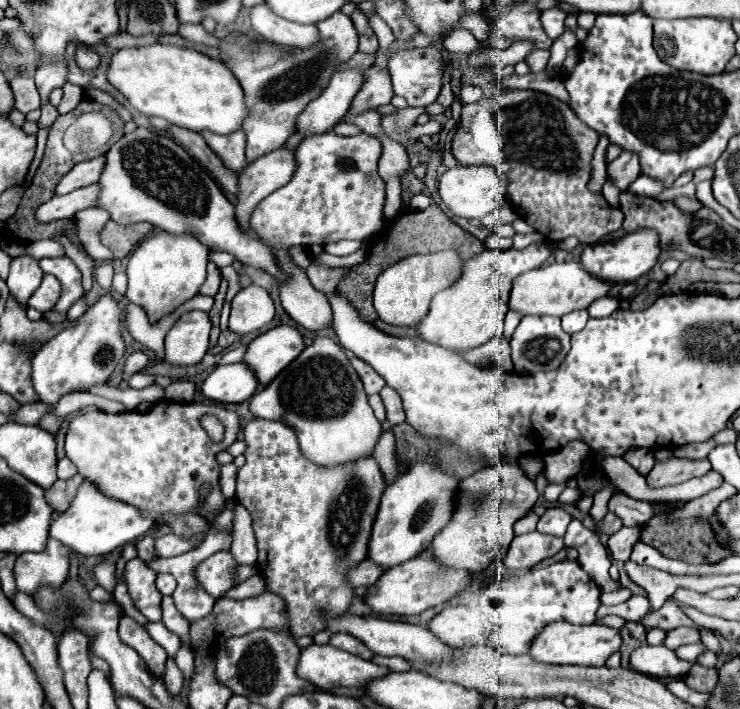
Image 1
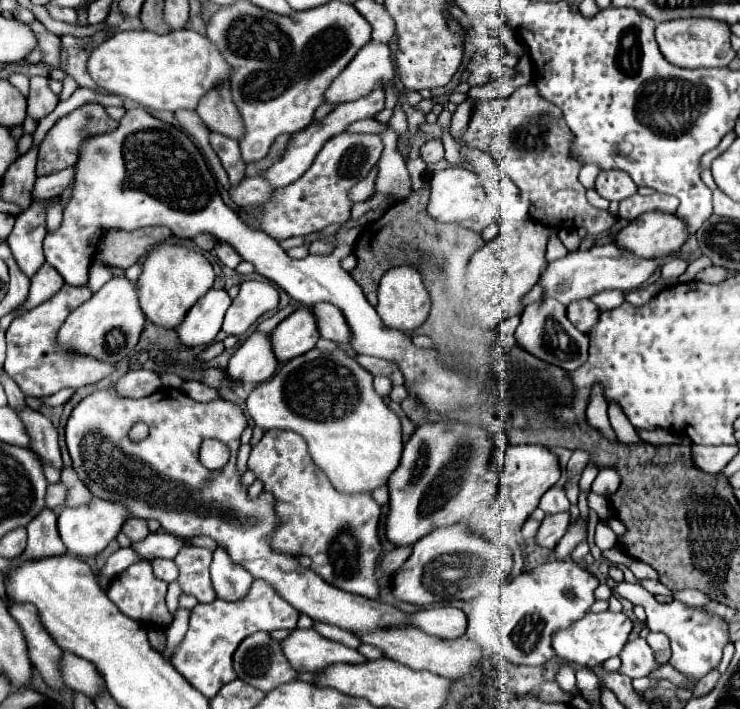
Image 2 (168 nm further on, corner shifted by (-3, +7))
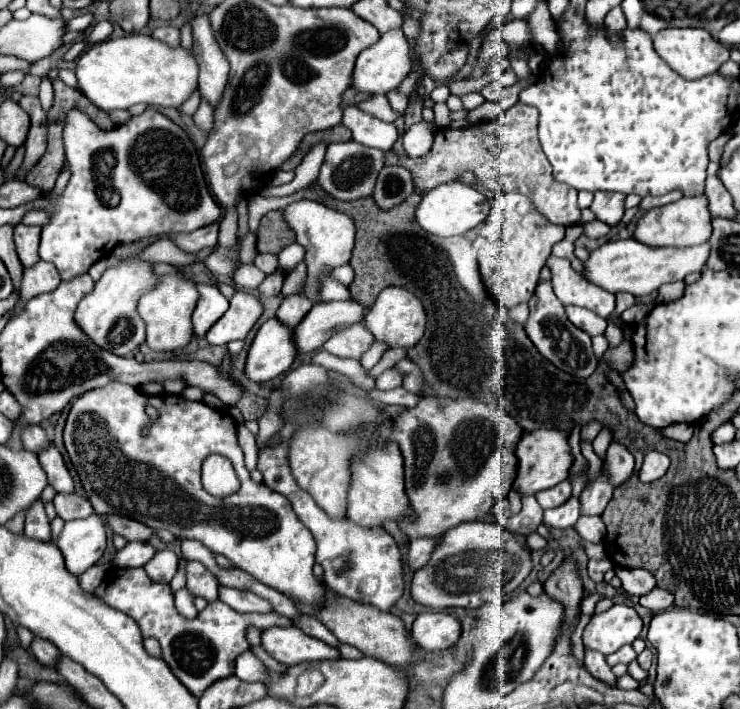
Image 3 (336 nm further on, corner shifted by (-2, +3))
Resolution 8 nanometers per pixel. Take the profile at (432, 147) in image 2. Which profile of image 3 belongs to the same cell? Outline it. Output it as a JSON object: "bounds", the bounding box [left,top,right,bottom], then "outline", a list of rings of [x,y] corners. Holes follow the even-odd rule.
{"bounds":[386,103,580,227],"outline":[[[516,103],[512,109],[504,111],[496,121],[476,123],[476,125],[468,125],[464,129],[442,129],[442,133],[440,133],[440,129],[436,129],[434,131],[434,145],[426,155],[422,155],[422,157],[402,157],[402,155],[396,155],[394,151],[386,151],[386,165],[398,165],[398,167],[408,169],[412,173],[414,187],[424,191],[424,193],[432,191],[434,187],[438,187],[442,183],[458,181],[464,171],[472,171],[482,183],[486,183],[486,181],[490,181],[490,177],[494,177],[504,191],[522,193],[528,199],[532,199],[536,209],[556,225],[568,227],[568,225],[572,225],[580,219],[580,209],[576,205],[578,191],[552,179],[550,163],[546,161],[546,155],[542,153],[542,145],[538,141],[538,109],[534,109],[530,105]]]}

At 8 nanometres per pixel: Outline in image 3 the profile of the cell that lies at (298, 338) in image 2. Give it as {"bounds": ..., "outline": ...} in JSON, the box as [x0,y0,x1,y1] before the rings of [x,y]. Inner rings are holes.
{"bounds":[294,301,368,353],"outline":[[[330,301],[318,303],[310,313],[294,327],[294,341],[300,353],[310,353],[320,349],[338,331],[360,323],[368,307],[360,301]]]}

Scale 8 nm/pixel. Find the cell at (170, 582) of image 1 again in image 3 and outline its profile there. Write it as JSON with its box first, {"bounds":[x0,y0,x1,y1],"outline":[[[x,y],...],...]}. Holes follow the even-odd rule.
{"bounds":[144,549,178,583],"outline":[[[164,549],[164,551],[158,551],[146,565],[144,565],[144,571],[148,573],[148,577],[156,583],[170,583],[172,577],[176,575],[176,569],[178,569],[178,557],[174,551],[170,549]]]}

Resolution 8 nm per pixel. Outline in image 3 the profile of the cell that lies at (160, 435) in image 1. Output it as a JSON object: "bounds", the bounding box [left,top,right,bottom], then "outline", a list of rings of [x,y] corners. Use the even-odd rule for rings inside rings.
{"bounds":[64,381,326,603],"outline":[[[110,381],[100,389],[82,393],[68,413],[64,427],[64,445],[78,471],[82,487],[96,513],[126,515],[154,531],[168,529],[176,537],[198,539],[212,553],[228,557],[238,569],[250,573],[260,583],[278,589],[280,593],[298,599],[300,603],[320,603],[326,597],[324,587],[314,577],[314,553],[316,543],[312,533],[300,523],[290,501],[268,489],[264,483],[254,483],[244,465],[244,453],[236,437],[236,421],[228,409],[212,409],[206,403],[188,401],[182,395],[154,395],[146,397],[138,387],[120,381]],[[146,405],[160,411],[158,421],[150,427],[150,435],[142,435],[142,427],[148,423]],[[210,453],[222,453],[232,461],[240,479],[240,489],[228,497],[212,497],[200,483],[200,467]]]}

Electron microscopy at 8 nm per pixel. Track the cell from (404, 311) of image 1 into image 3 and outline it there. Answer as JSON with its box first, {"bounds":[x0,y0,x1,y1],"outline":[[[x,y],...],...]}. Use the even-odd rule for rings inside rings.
{"bounds":[364,287,426,349],"outline":[[[386,287],[376,303],[370,307],[370,311],[364,317],[364,325],[366,329],[376,337],[376,341],[386,343],[388,347],[404,347],[410,349],[414,347],[422,335],[424,335],[424,327],[426,327],[426,313],[422,309],[422,303],[416,299],[414,293],[410,293],[408,289],[402,287]]]}

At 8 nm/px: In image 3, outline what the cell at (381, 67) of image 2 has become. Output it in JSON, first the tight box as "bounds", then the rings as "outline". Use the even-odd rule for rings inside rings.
{"bounds":[352,29,412,95],"outline":[[[392,29],[392,31],[384,33],[376,45],[364,49],[358,55],[354,75],[352,75],[352,87],[362,93],[370,93],[370,95],[388,93],[390,89],[396,89],[404,81],[404,77],[410,73],[410,69],[412,69],[410,43],[404,37],[402,29]]]}

